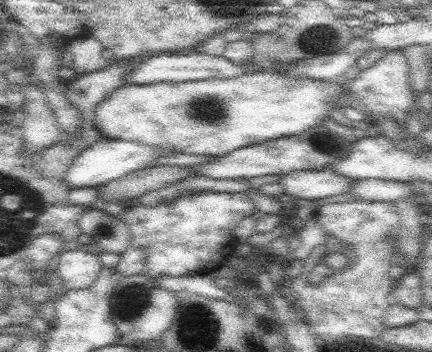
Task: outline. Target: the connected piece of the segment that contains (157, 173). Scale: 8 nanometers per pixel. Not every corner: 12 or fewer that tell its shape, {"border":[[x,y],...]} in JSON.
{"border":[[148,167],[101,186],[126,204],[197,175],[191,167]]}

